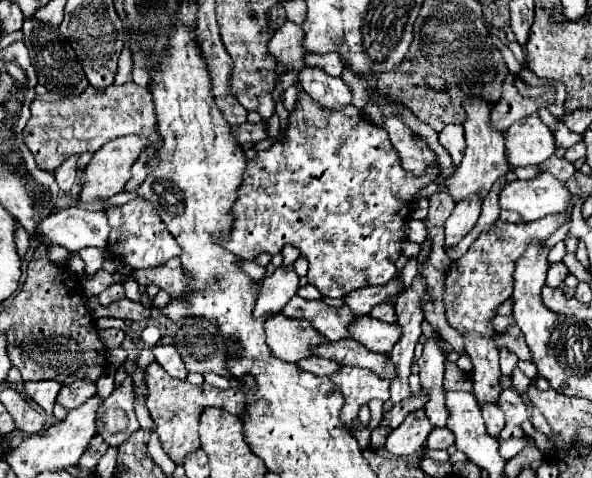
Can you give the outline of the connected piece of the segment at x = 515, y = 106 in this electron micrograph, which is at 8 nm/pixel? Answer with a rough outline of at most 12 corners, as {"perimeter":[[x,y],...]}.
{"perimeter":[[515,74],[501,84],[489,124],[505,132],[513,122],[553,104],[551,88],[541,98],[523,98]]}

